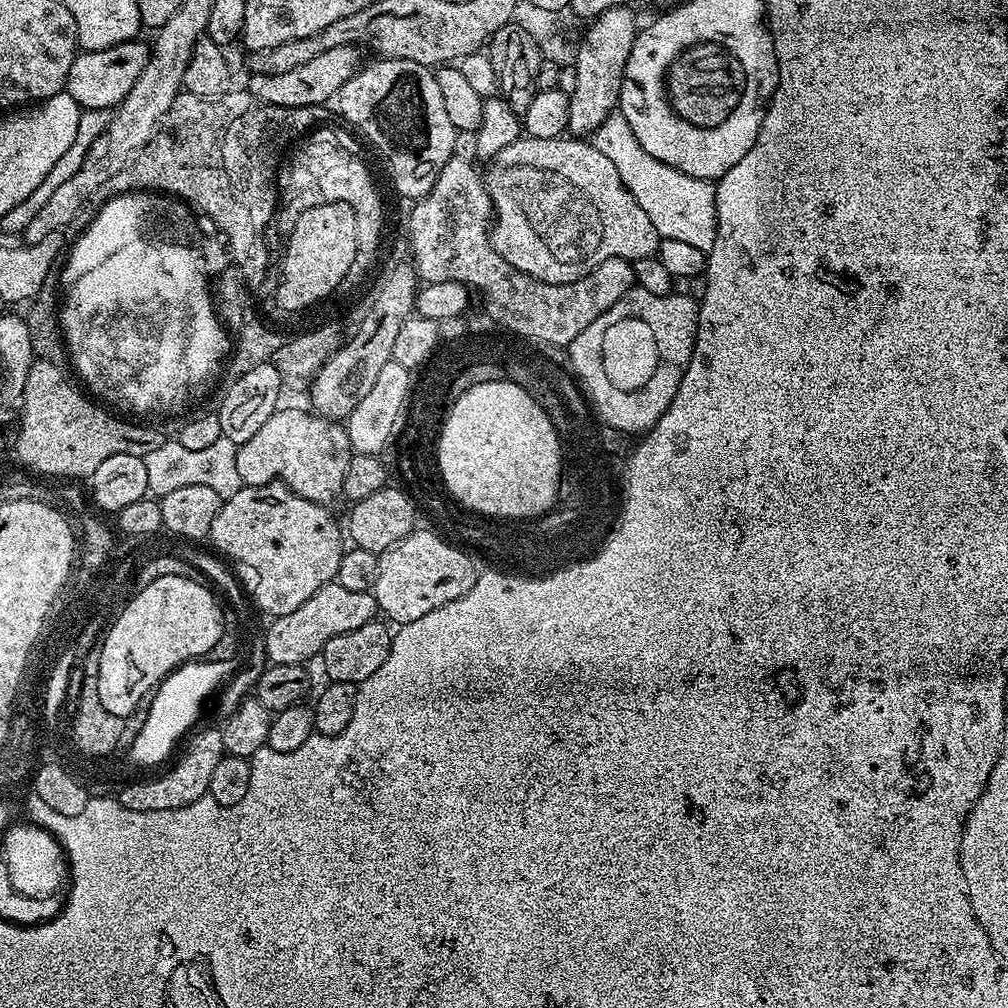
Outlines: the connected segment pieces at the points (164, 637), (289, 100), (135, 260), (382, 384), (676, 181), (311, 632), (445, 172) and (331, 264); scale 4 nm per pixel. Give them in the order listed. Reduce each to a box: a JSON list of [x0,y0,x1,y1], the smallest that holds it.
[[98,576,224,717],[246,44,361,106],[59,190,225,416],[346,360,414,456],[590,110,716,254],[262,582,377,665],[408,155,493,283],[283,201,358,304]]

